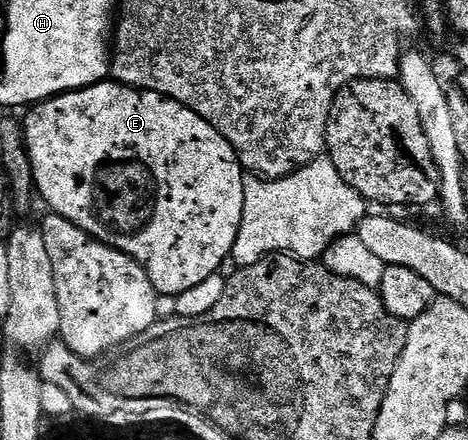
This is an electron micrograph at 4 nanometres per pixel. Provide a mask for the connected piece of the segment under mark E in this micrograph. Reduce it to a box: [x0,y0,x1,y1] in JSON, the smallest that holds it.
[26,82,244,297]

